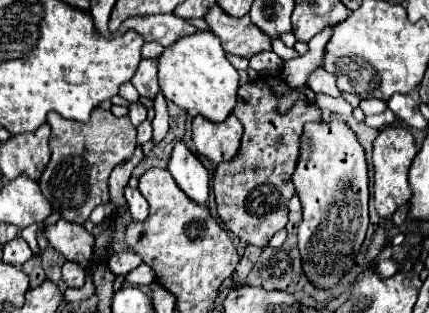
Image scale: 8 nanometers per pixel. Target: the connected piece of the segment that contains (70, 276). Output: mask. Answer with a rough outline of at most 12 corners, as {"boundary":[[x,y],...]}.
{"boundary":[[66,261],[62,277],[68,287],[84,285],[86,271]]}

